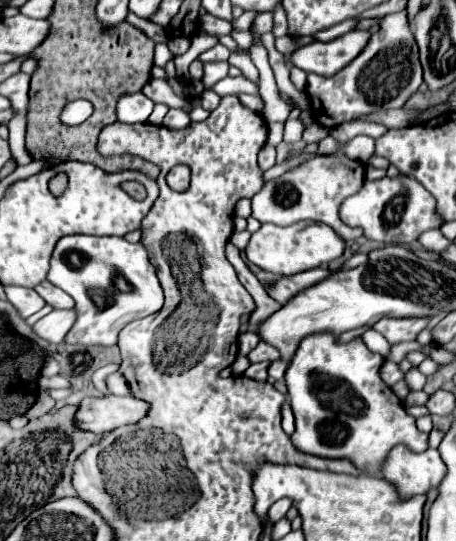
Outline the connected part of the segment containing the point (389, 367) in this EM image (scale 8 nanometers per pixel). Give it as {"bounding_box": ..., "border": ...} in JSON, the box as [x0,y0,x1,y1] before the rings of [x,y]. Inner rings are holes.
{"bounding_box":[380,361,404,387],"border":[[[386,361],[386,363],[382,365],[380,375],[382,375],[382,379],[384,379],[390,387],[392,387],[394,383],[398,383],[398,381],[404,377],[404,373],[398,369],[398,365],[396,365],[394,361]]]}

